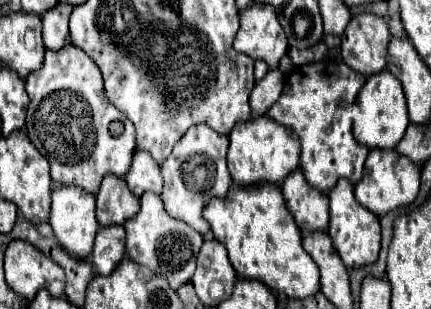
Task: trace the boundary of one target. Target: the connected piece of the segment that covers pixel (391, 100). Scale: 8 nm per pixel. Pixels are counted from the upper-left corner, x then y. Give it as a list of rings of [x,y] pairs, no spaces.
[[[388,70],[372,74],[366,78],[364,86],[360,88],[356,106],[360,110],[360,116],[354,116],[354,124],[352,124],[354,138],[370,150],[374,148],[395,149],[398,140],[402,140],[402,136],[406,132],[406,126],[410,124],[402,84]]]

